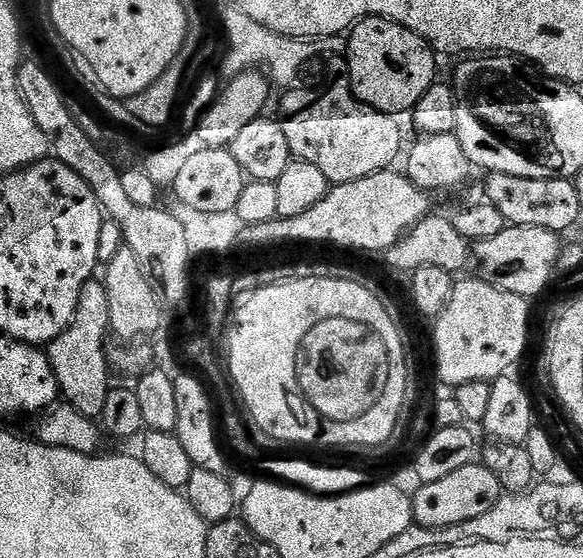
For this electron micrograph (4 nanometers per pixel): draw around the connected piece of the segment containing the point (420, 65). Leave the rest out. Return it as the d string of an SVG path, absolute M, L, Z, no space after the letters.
M362 19L356 27L348 32L349 72L347 78L353 89L353 96L361 103L373 107L394 117L412 112L417 103L431 89L433 83L438 82L437 59L432 47L425 43L415 33L411 33L403 25L393 23L389 19Z

